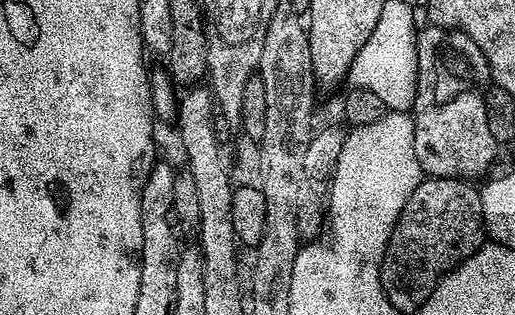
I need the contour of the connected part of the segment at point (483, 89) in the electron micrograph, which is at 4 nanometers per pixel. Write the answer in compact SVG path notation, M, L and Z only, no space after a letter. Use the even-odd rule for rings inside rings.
M428 24L418 30L417 87L415 88L415 154L419 168L427 177L476 179L495 161L497 142L489 135L489 119L485 119L487 91L492 84L491 68L477 43L458 29L442 29Z

